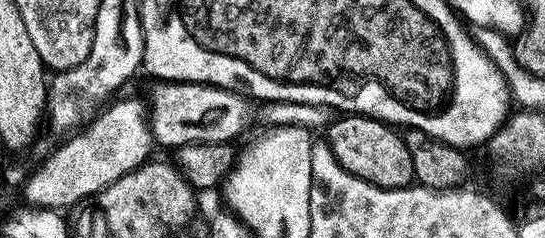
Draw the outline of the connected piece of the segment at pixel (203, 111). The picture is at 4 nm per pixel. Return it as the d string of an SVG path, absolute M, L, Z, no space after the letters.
M159 83L156 84L155 89L155 109L150 112L151 132L154 140L159 141L163 145L175 145L174 147L182 147L185 145L200 145L201 143L217 143L218 141L226 141L228 143L234 142L234 137L242 131L247 125L247 116L250 115L251 109L247 106L248 98L244 94L238 91L232 91L229 89L217 89L213 85L192 85L190 83Z

